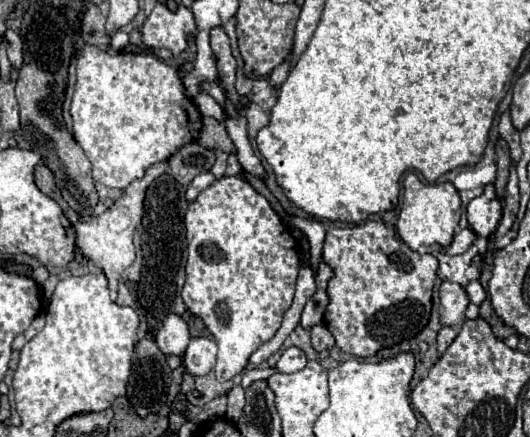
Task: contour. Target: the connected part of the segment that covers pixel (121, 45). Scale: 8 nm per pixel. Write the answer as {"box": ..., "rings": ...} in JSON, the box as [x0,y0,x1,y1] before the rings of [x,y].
{"box":[110,30,130,52],"rings":[[[116,30],[116,32],[112,34],[112,38],[110,38],[110,48],[112,48],[112,50],[122,52],[128,44],[130,44],[130,38],[128,38],[128,34],[126,34],[124,30]]]}

